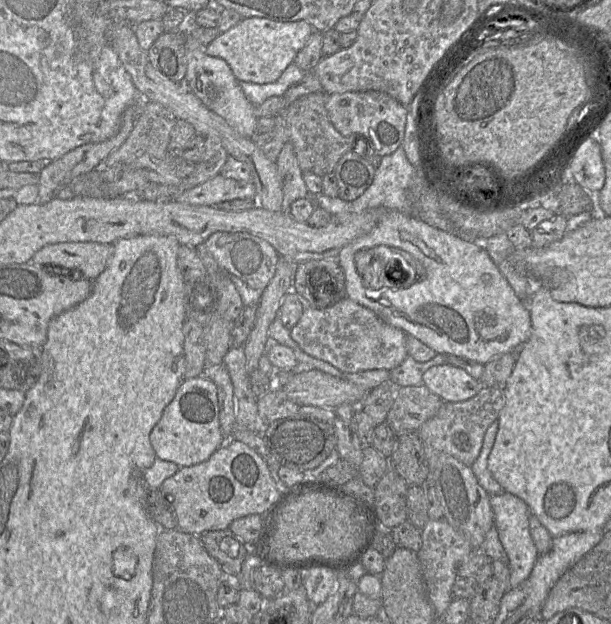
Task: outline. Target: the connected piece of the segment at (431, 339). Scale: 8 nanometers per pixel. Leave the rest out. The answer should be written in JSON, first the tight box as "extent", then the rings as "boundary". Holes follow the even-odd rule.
{"extent":[337,210,531,364],"boundary":[[[387,210],[372,231],[344,246],[337,261],[345,273],[347,298],[372,310],[387,324],[416,337],[438,354],[450,354],[485,364],[495,356],[523,345],[531,335],[531,317],[526,303],[516,295],[480,244],[463,240],[397,210]],[[380,245],[409,253],[423,266],[423,278],[407,288],[384,286],[374,289],[366,286],[355,265],[355,254]]]}

